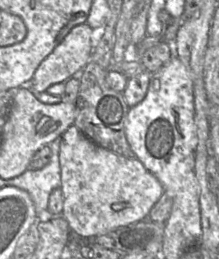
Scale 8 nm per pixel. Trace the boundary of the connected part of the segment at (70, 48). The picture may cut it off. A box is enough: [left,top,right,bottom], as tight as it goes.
[22,23,93,93]

